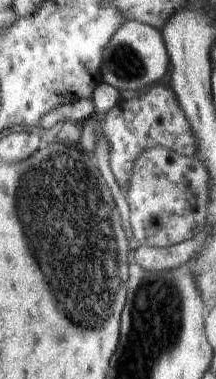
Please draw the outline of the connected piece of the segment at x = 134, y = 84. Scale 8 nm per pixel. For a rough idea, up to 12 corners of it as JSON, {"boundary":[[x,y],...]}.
{"boundary":[[127,20],[101,53],[119,91],[160,83],[169,53],[158,29]]}

